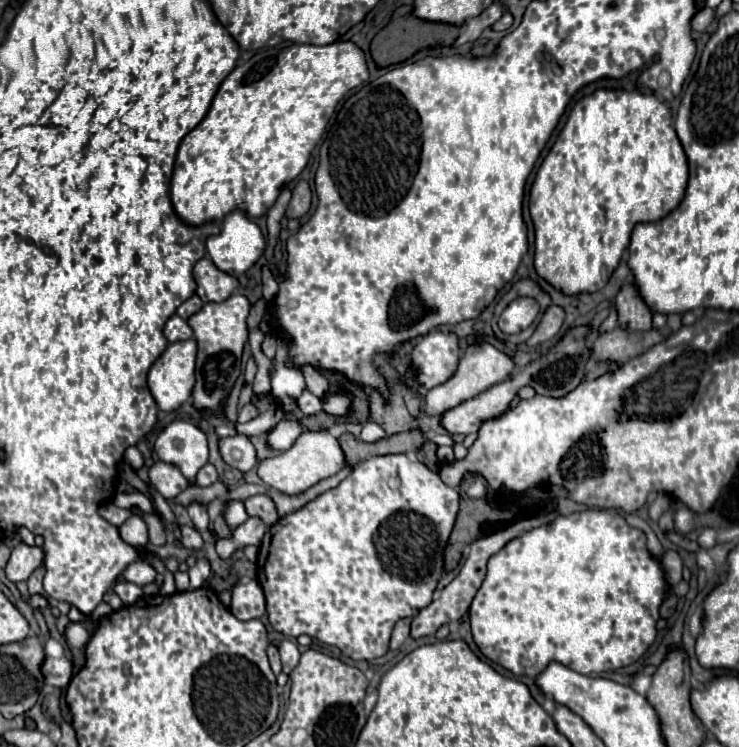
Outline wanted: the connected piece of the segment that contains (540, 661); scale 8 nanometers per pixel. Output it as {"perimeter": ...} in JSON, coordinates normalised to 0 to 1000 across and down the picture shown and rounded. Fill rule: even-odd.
{"perimeter":[[[790,683],[790,685],[774,685],[769,691],[755,691],[752,696],[747,696],[739,704],[728,704],[696,723],[690,723],[674,742],[668,742],[660,752],[660,768],[636,811],[636,838],[639,838],[639,851],[641,859],[647,862],[650,873],[682,892],[685,897],[696,900],[696,902],[709,902],[709,905],[720,905],[725,908],[731,900],[736,900],[742,894],[744,886],[758,886],[785,902],[812,902],[812,900],[825,900],[825,897],[836,897],[836,894],[847,894],[853,889],[858,889],[863,881],[871,878],[871,873],[885,862],[890,846],[888,846],[888,833],[893,827],[893,811],[896,811],[896,801],[901,801],[901,790],[904,790],[904,779],[896,763],[896,755],[877,739],[874,731],[874,715],[863,707],[853,707],[844,693],[834,685],[825,683]]]}

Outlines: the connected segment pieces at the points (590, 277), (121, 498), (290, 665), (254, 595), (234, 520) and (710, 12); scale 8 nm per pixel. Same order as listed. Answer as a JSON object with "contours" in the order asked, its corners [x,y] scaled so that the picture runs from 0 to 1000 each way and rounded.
{"contours":[[[[809,120],[777,139],[717,254],[717,289],[725,311],[723,359],[752,388],[769,396],[815,388],[850,332],[855,305],[866,297],[896,295],[923,268],[931,217],[904,150],[904,142],[888,129],[844,120]]],[[[165,659],[160,661],[160,677],[162,680],[189,680],[192,685],[206,685],[206,672],[189,661],[189,659]]],[[[384,857],[379,865],[379,881],[382,881],[382,900],[384,902],[392,902],[398,897],[398,892],[403,892],[403,884],[406,884],[406,873],[403,873],[403,865],[392,857]]],[[[330,776],[330,779],[322,779],[317,784],[311,819],[322,830],[352,827],[360,819],[357,795],[355,795],[355,787],[352,787],[352,782],[346,776]]],[[[309,672],[306,680],[303,680],[303,696],[309,701],[311,710],[317,710],[317,704],[325,704],[327,699],[333,699],[336,688],[330,683],[330,675],[327,672]]],[[[954,9],[947,13],[935,28],[938,41],[953,43],[966,23],[966,12]]]]}

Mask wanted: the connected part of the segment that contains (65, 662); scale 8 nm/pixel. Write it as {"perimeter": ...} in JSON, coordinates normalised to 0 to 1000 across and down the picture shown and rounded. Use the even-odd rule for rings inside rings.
{"perimeter":[[[62,881],[57,889],[62,916],[89,921],[97,908],[97,886],[92,881]]]}

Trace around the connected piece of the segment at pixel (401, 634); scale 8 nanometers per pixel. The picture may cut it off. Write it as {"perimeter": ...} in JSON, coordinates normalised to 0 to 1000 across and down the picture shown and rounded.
{"perimeter":[[[544,827],[536,838],[533,838],[533,843],[530,843],[530,857],[528,857],[528,867],[530,870],[536,870],[536,867],[541,867],[544,865],[544,859],[555,851],[555,827]]]}

